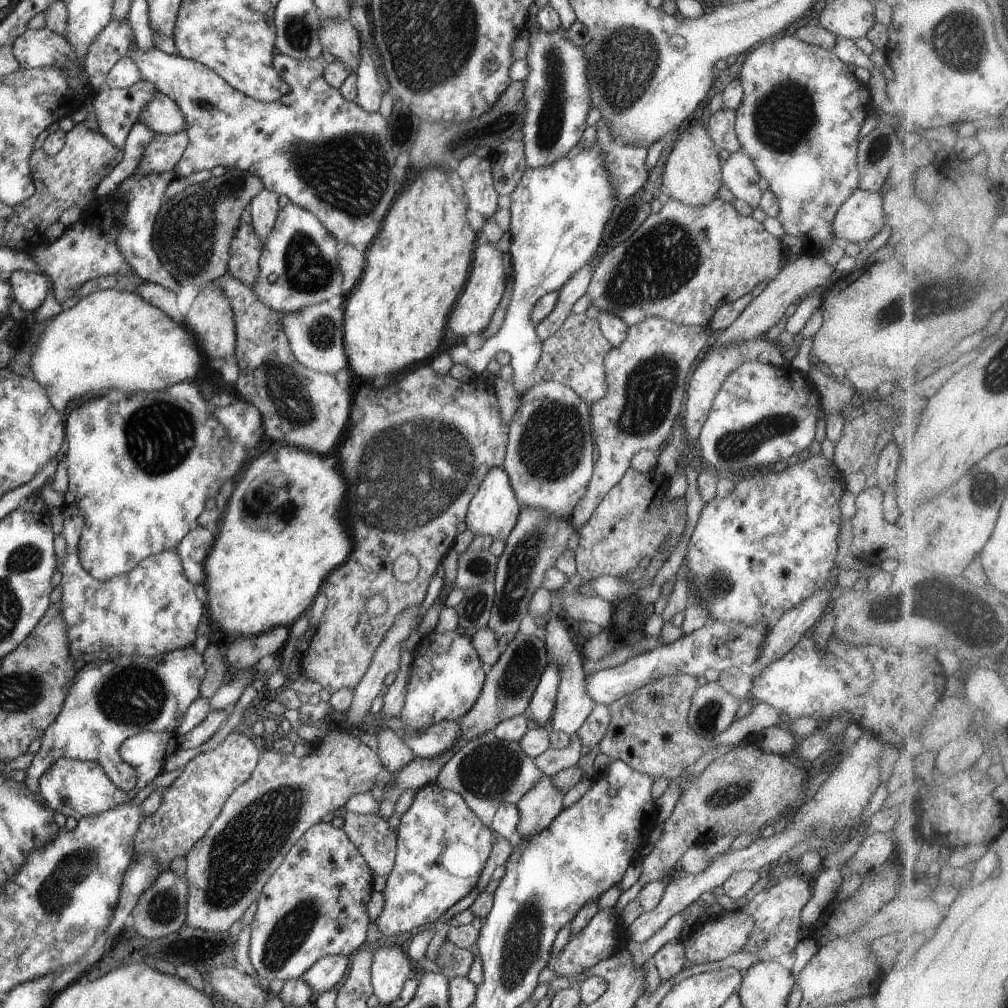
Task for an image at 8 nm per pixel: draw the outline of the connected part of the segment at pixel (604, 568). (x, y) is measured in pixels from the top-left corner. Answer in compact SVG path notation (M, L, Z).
M630 467L627 473L605 494L587 523L579 526L578 546L575 550L577 573L584 581L612 575L620 578L638 569L638 564L667 546L667 559L678 546L686 530L686 497L667 499L669 478L656 468L638 472Z

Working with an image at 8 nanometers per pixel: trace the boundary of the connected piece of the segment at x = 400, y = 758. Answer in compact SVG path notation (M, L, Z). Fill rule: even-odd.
M390 727L378 734L376 750L383 768L389 773L402 770L416 758L412 749Z

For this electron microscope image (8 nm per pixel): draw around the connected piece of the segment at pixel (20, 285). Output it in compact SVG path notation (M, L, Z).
M15 270L7 281L12 286L12 298L30 315L41 306L48 294L48 280L44 274Z

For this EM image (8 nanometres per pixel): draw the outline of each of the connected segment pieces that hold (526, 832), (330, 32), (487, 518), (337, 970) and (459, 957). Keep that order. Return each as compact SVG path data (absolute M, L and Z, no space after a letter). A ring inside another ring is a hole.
M544 775L520 800L517 802L520 811L520 822L517 832L522 839L534 836L550 826L550 823L562 812L564 806L564 795L566 793L559 789L553 777Z
M348 19L320 20L319 39L323 52L330 52L340 63L359 64L360 36Z
M492 467L482 479L478 490L471 498L465 522L475 535L490 535L505 540L516 524L521 504L518 502L510 477L502 467Z
M326 955L317 960L300 978L318 994L334 988L348 972L349 957Z
M445 941L436 960L446 978L466 977L474 962L475 950L461 949L450 941Z

